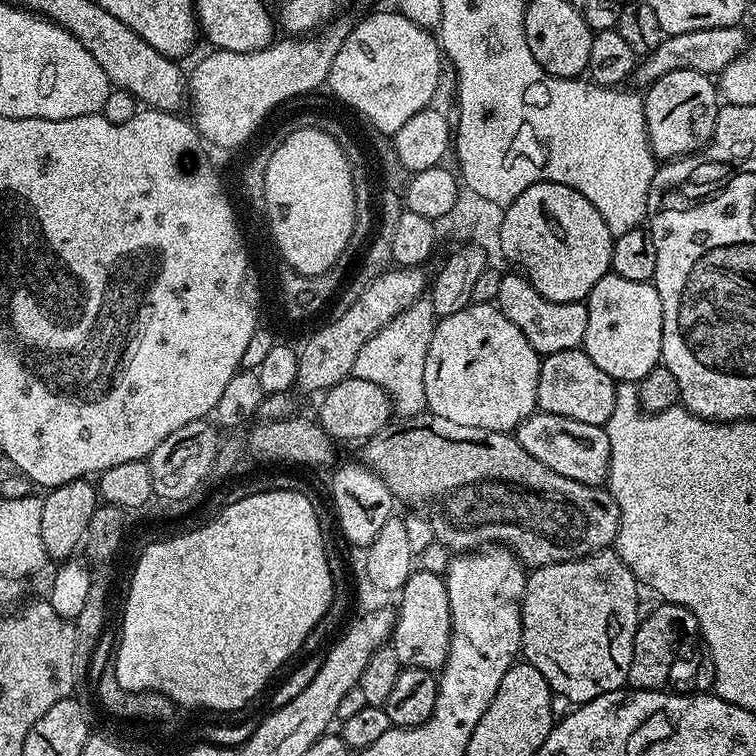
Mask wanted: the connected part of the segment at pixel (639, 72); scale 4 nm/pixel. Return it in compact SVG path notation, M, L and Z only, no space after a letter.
M743 27L711 28L710 30L690 30L686 34L665 36L656 49L649 52L637 63L634 80L644 85L652 85L658 78L670 74L674 70L694 70L698 74L715 77L738 54L748 47L749 37L744 37Z

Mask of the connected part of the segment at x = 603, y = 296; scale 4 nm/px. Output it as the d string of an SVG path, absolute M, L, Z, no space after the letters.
M609 271L590 290L588 317L582 345L594 366L606 370L614 381L639 381L660 363L662 354L662 298L652 282L630 282L617 272Z

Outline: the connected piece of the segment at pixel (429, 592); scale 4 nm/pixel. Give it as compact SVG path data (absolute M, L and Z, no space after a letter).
M423 570L413 571L411 578L400 589L398 599L400 609L397 607L394 612L390 647L394 654L398 654L401 665L429 670L443 668L452 637L450 602L443 575Z

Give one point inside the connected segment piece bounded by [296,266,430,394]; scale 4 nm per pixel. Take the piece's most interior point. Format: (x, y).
(327, 358)

